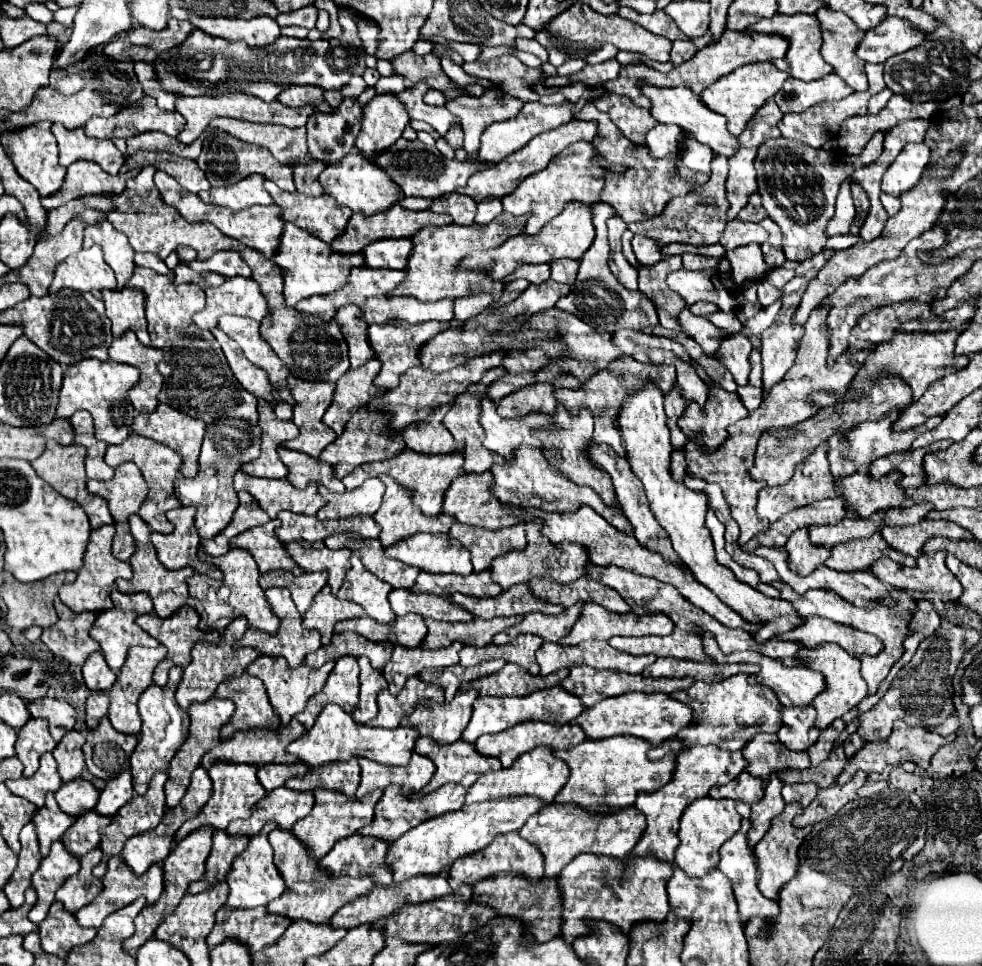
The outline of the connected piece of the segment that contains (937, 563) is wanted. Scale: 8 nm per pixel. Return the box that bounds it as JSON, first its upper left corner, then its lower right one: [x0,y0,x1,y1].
[871,552,961,600]

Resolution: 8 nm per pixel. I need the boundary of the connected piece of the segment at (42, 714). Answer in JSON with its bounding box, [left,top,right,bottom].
[29,698,75,742]

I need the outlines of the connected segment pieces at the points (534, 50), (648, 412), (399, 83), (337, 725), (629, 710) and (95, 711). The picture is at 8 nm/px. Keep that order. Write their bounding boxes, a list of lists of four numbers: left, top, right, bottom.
[[516,38,548,61],[619,380,801,644],[375,74,405,94],[287,704,419,768],[575,692,691,744],[87,692,109,728]]

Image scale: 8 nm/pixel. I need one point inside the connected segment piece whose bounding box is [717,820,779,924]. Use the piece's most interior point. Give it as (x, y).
(736, 860)

